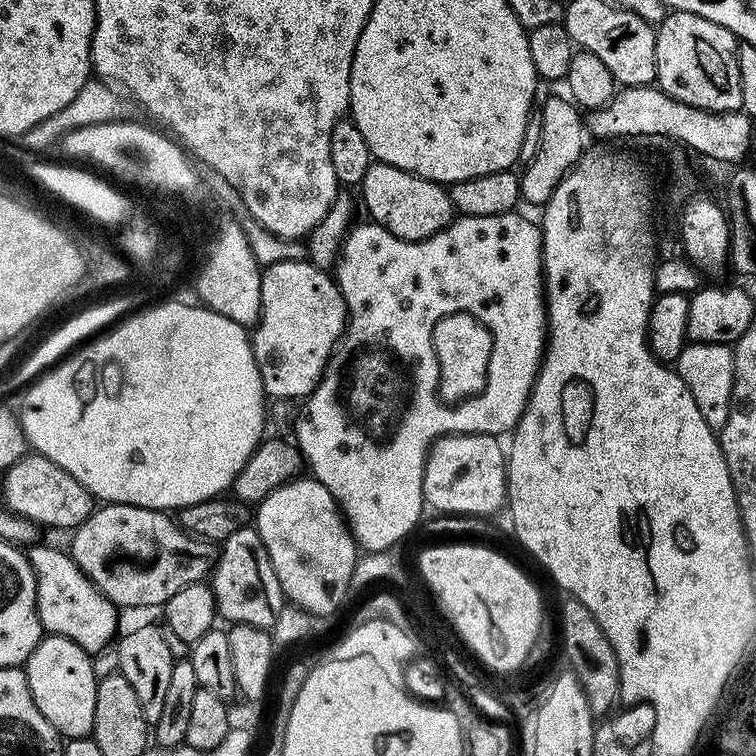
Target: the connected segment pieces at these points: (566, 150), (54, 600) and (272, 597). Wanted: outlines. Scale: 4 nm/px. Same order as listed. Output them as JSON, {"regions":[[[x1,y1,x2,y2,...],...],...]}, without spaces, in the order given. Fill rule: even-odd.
{"regions":[[[561,96,550,97,539,109,544,131,541,145,538,154,529,164,523,165,522,171,519,173,521,197,537,206,548,203,548,199,552,197,554,190,562,182,562,178,571,172,590,144,590,133,581,109,571,99]],[[37,542,27,549,26,555,36,575,36,613,40,627,53,636,65,636,89,654,97,654,116,636,118,608,96,588,67,551,59,552,45,542]],[[252,526,238,530,222,541,218,559,210,573,210,583,216,595,217,613,223,619,225,616,229,625,246,624,271,630,286,608,286,597,270,562,270,554]]]}

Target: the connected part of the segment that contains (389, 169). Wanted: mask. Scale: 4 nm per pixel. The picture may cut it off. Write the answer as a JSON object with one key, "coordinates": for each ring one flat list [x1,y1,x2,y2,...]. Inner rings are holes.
{"coordinates":[[374,162,370,166,370,170,366,170,366,178,362,178,358,192,364,195,364,208,372,215,369,217,375,223,381,224,390,234,394,234,398,240,425,240,434,234,438,234,454,219,452,193,445,185,438,184,435,180,416,176,414,173,402,170,398,166]]}

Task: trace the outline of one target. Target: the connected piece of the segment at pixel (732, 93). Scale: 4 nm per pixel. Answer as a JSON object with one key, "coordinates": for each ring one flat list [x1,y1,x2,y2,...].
{"coordinates":[[672,10,656,28,655,83,670,98,711,112,742,109,742,82,738,78,738,38,730,30,698,14]]}

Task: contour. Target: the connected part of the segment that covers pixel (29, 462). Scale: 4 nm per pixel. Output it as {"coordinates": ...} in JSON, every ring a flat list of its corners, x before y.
{"coordinates":[[26,454,17,464,10,465,3,473,3,503,12,512,25,516,35,524,48,528,68,528,75,530,90,518,94,509,94,498,62,466,50,462,50,458,39,454]]}

